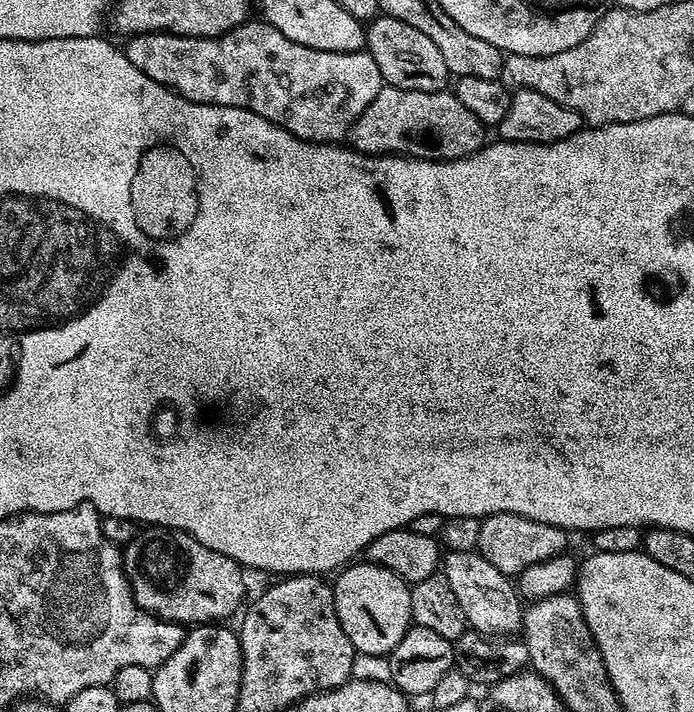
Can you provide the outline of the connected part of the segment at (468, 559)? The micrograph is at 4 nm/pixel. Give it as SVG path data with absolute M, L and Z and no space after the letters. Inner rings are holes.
M445 551L442 556L442 575L446 582L450 582L450 590L454 590L459 604L462 605L462 614L466 614L471 631L482 632L489 638L508 638L521 631L524 608L517 585L506 574L502 574L498 566L490 566L490 562L486 562L486 558L482 558L479 552Z

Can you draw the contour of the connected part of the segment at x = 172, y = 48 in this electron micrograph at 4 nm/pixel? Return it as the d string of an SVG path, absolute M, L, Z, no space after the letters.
M249 18L220 36L143 32L127 37L123 50L146 78L154 78L190 102L245 108L315 144L343 141L362 110L386 86L382 70L366 50L310 50L290 42L263 18Z

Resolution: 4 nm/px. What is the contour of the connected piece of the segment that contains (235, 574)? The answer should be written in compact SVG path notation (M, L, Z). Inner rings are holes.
M149 527L129 544L123 545L122 555L124 573L132 587L136 605L159 620L171 620L185 626L224 622L227 616L234 615L236 611L239 613L245 603L245 569L234 562L234 558L226 558L226 554L202 546L198 538L185 532Z

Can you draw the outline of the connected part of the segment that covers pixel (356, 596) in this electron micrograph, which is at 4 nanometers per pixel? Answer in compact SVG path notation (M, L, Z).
M367 562L347 565L336 578L332 584L334 610L338 610L338 622L342 622L346 638L350 638L357 653L387 657L413 627L410 610L412 590L408 581L382 566Z

